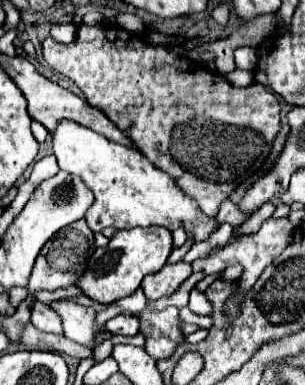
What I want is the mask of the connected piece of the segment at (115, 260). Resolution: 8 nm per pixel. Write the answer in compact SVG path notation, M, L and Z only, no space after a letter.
M166 228L118 230L104 248L96 248L92 256L94 266L90 266L90 270L84 272L74 286L80 288L82 294L94 302L112 304L124 296L130 296L140 286L146 274L158 272L166 264L170 252L172 252L172 234L166 232Z

